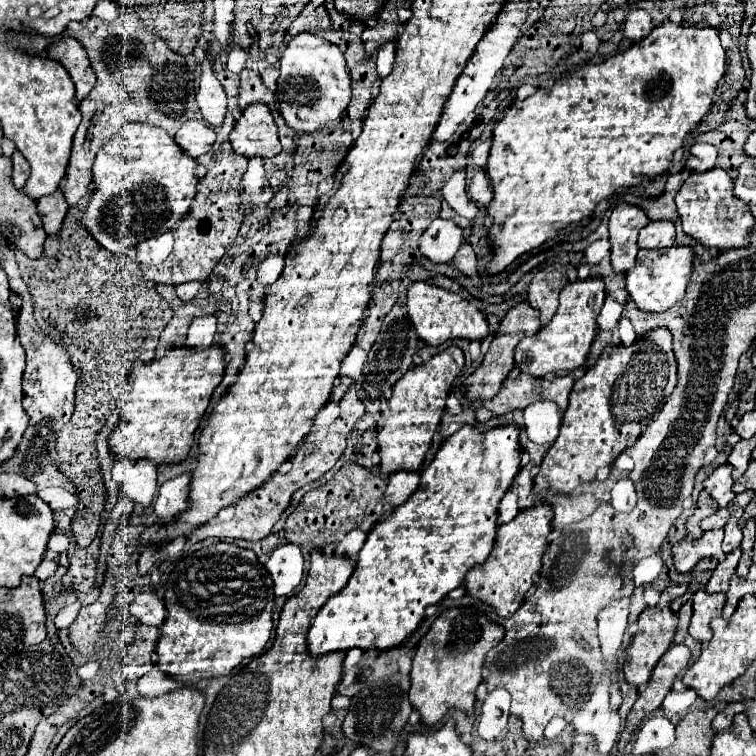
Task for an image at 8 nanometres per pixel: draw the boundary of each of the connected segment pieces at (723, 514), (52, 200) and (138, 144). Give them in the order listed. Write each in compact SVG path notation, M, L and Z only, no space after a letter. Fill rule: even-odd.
M718 509L714 515L706 517L702 523L700 523L700 529L702 531L710 531L710 529L722 529L724 523L730 519L730 509Z
M60 189L54 191L52 195L46 195L46 197L38 199L38 215L40 215L42 223L44 223L46 233L60 231L62 221L66 217L66 211L68 211L68 203L66 203Z
M148 123L124 125L96 155L96 189L84 211L82 225L104 249L110 249L110 239L124 241L128 249L170 231L188 213L196 195L196 165L196 159L188 157L164 129Z

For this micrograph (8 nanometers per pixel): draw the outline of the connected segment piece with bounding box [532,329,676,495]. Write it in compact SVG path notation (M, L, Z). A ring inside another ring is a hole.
M668 329L650 331L630 347L606 347L596 365L574 383L560 435L540 463L532 491L552 489L554 493L572 495L578 485L594 481L600 467L612 465L614 459L638 439L648 417L660 411L674 387L676 361Z

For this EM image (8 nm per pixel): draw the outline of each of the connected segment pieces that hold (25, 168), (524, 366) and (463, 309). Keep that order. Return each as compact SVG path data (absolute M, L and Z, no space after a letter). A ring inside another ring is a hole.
M18 151L12 155L12 163L14 163L14 173L12 173L14 187L22 191L26 181L28 181L28 175L30 175L30 165L28 165L28 161Z
M586 279L568 283L560 291L560 307L548 327L542 327L536 335L522 339L516 345L516 365L520 373L532 375L536 379L544 379L548 375L570 373L584 365L586 355L596 337L596 317L604 305L606 293L602 279Z
M424 281L410 285L406 307L408 307L410 319L420 335L420 339L426 345L442 345L446 341L454 341L454 339L482 341L490 333L486 317L474 305L470 305L466 299L462 299L460 295L456 295L452 291L440 289L436 285L428 285Z

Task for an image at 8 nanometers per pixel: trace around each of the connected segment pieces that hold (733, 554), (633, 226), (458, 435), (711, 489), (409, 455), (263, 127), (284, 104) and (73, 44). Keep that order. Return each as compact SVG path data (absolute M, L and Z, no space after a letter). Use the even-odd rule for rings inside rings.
M736 547L734 551L730 551L726 555L726 559L722 563L718 563L718 567L714 569L714 573L712 573L712 577L710 577L708 585L706 585L708 593L726 593L728 591L728 583L730 583L732 573L736 571L740 555L742 555L742 549Z
M618 205L610 215L610 243L614 273L628 273L636 263L638 231L648 225L648 217L640 207Z
M464 425L442 443L428 469L422 473L418 491L414 491L404 505L396 507L386 521L376 523L368 533L348 585L330 597L314 617L308 631L310 655L322 657L332 651L350 651L354 647L362 651L388 651L400 647L424 619L426 607L436 605L452 589L460 587L468 569L488 559L496 537L496 507L520 469L518 433L520 429L516 425L496 427L488 433L478 433L478 429Z
M720 465L716 467L704 481L706 491L712 495L712 499L718 503L718 507L726 507L736 493L732 491L732 467L730 465Z
M450 345L442 353L434 355L428 363L412 367L396 381L388 407L382 411L376 425L378 453L380 453L380 471L382 475L392 475L396 471L420 471L426 451L430 449L432 437L440 425L442 409L446 397L452 389L454 379L464 367L464 353L460 347Z
M258 101L244 109L230 133L232 149L244 157L276 157L282 151L278 141L278 127L266 103Z
M312 33L292 37L280 57L276 99L286 125L296 131L310 133L320 127L338 125L350 101L350 75L342 51L330 41Z
M70 37L58 39L48 47L48 57L66 67L66 71L70 73L76 85L76 99L82 101L96 83L96 75L90 67L90 61L82 43Z

